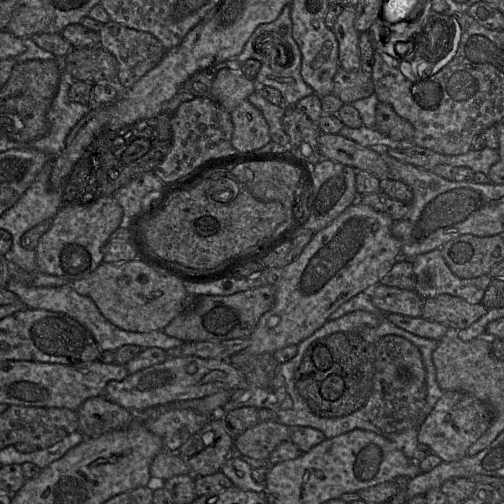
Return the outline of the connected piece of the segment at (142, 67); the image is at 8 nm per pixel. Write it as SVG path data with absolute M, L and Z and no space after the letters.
M108 21L99 31L100 47L110 52L118 62L117 81L125 90L130 89L141 77L153 69L165 56L167 50L162 43L148 32Z

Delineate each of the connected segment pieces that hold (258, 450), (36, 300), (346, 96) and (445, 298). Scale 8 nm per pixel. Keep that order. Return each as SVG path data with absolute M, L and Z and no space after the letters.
M260 421L234 439L234 452L257 460L268 460L272 451L282 442L290 440L291 428L277 421Z
M11 277L6 289L15 293L26 308L62 313L73 318L92 334L101 352L116 351L124 345L137 345L142 349L158 347L168 351L184 343L177 338L168 336L162 330L131 332L118 328L102 315L90 297L78 294L71 283L61 287L34 287L29 283L18 280L16 277Z
M339 66L333 79L332 94L343 103L351 104L373 93L374 84L371 73L366 73L361 69L348 71Z
M440 294L423 299L422 318L446 325L451 331L459 331L486 314L488 309L482 304L471 304L462 298Z

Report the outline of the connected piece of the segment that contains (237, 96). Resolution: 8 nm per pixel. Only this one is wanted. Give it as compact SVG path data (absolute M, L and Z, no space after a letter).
M224 68L214 78L210 97L231 112L257 89L255 79L250 79L242 71Z

